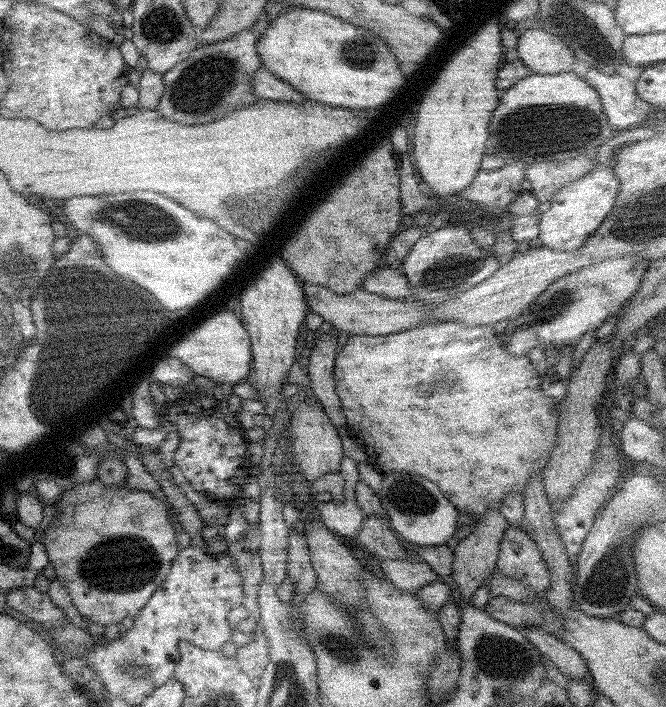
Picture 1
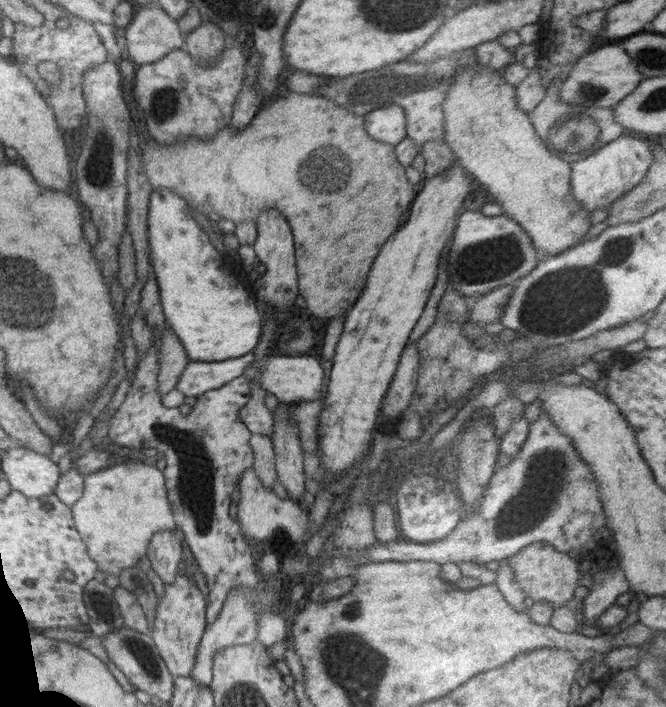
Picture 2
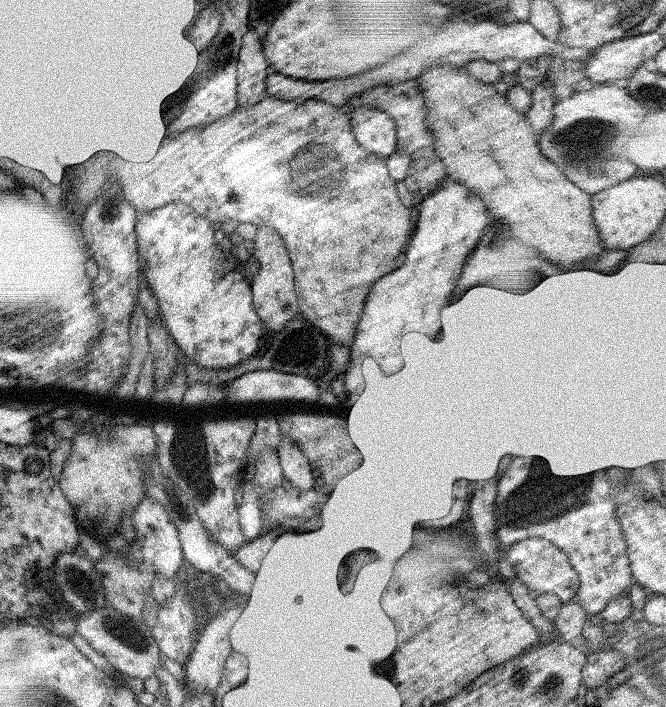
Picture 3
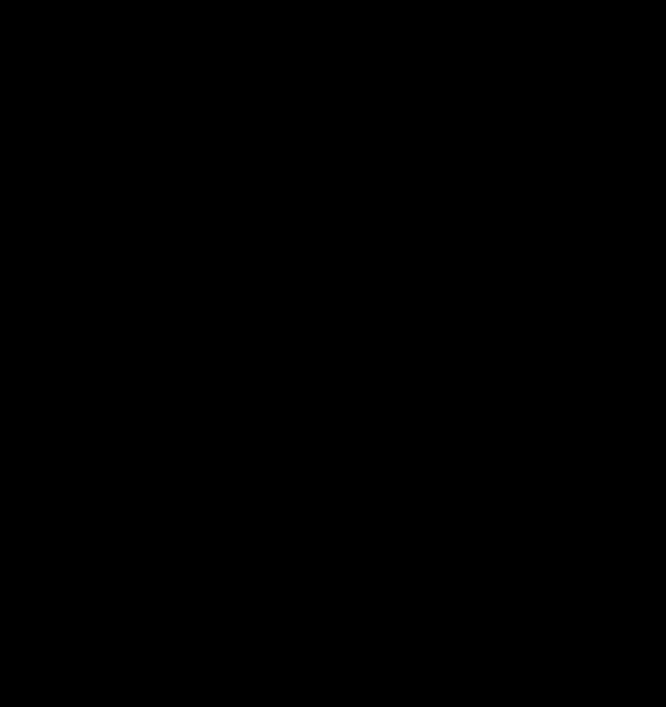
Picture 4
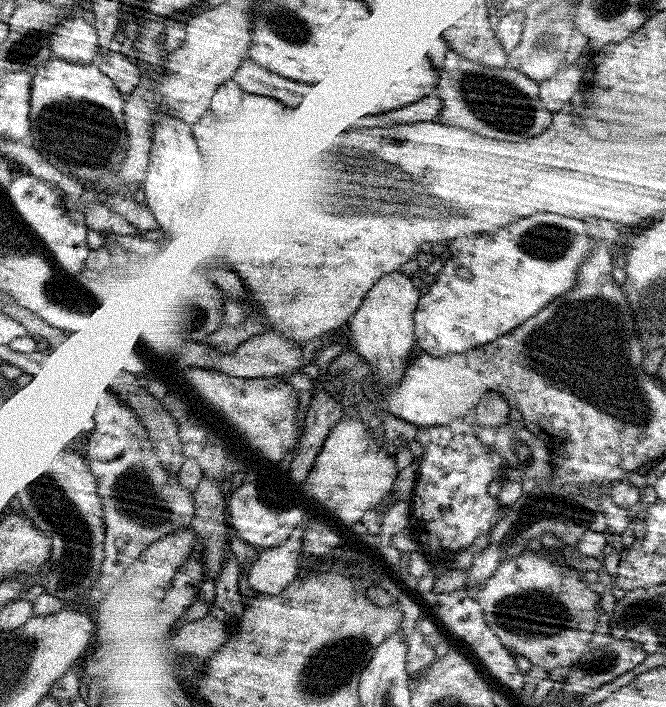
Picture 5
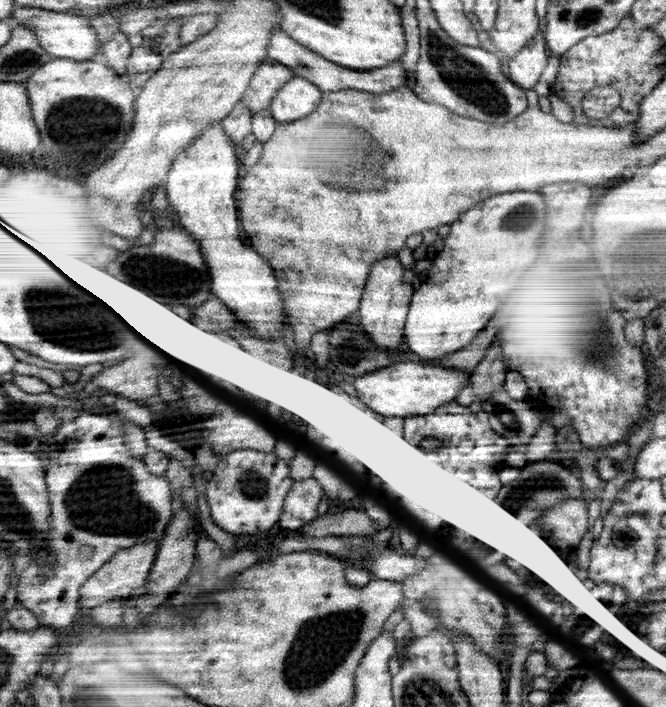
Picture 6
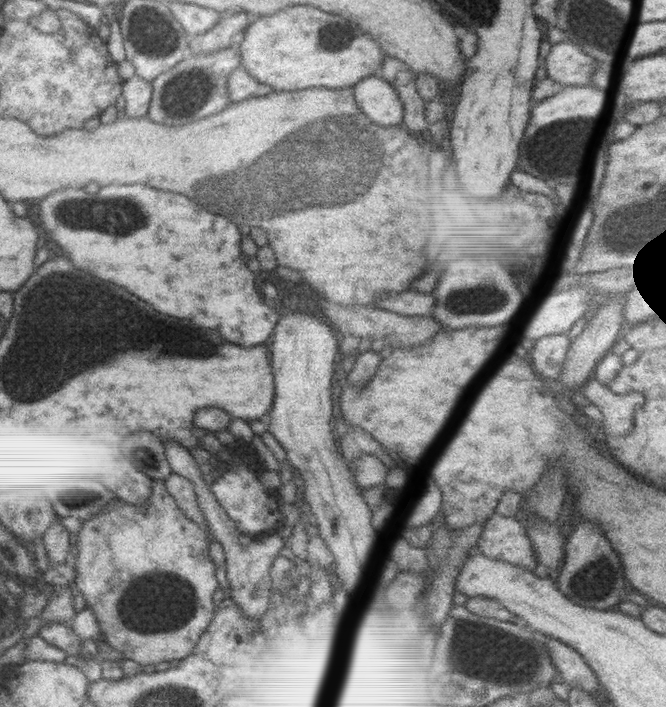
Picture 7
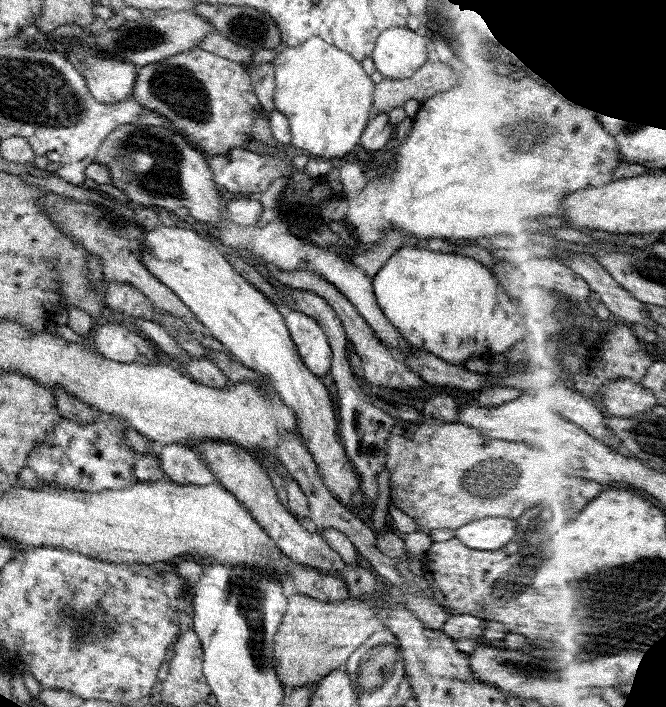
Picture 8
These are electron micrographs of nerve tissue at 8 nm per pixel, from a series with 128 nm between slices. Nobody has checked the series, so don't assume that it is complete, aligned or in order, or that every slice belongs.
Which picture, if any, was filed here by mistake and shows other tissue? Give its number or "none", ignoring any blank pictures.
none

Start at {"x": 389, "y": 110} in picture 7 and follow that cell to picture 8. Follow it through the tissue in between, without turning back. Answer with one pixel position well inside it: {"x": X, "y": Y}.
{"x": 488, "y": 533}

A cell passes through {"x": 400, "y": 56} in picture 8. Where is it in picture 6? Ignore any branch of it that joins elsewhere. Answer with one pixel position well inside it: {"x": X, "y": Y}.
{"x": 655, "y": 461}

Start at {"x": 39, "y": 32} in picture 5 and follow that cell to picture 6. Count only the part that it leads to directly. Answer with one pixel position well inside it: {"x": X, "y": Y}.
{"x": 18, "y": 62}

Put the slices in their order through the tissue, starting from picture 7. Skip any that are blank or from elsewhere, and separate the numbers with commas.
7, 1, 5, 6, 3, 2, 8

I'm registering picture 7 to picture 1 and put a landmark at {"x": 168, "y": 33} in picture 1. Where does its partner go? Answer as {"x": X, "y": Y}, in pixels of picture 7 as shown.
{"x": 158, "y": 35}

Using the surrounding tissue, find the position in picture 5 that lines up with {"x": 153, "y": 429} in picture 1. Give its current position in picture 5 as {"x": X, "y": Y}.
{"x": 500, "y": 480}

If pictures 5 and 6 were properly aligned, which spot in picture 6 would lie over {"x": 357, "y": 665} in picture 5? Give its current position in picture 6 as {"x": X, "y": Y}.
{"x": 350, "y": 645}

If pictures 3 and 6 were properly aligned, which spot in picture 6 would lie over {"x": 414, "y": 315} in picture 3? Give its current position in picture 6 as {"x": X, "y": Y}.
{"x": 235, "y": 289}

